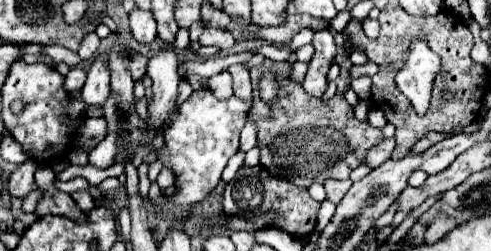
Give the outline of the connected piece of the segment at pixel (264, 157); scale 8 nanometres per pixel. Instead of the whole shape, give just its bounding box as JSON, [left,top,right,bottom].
[249,74,383,187]

